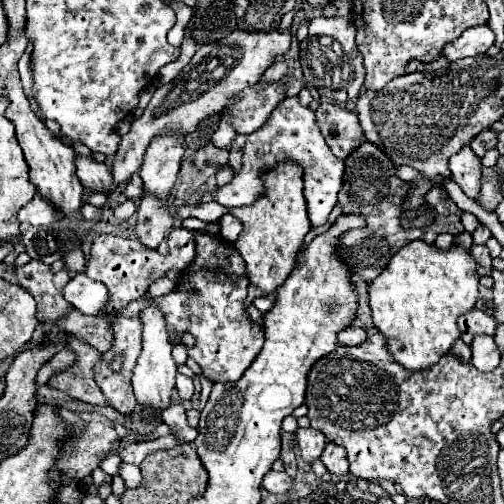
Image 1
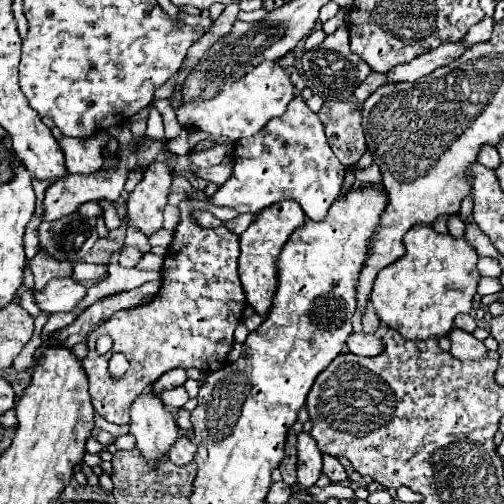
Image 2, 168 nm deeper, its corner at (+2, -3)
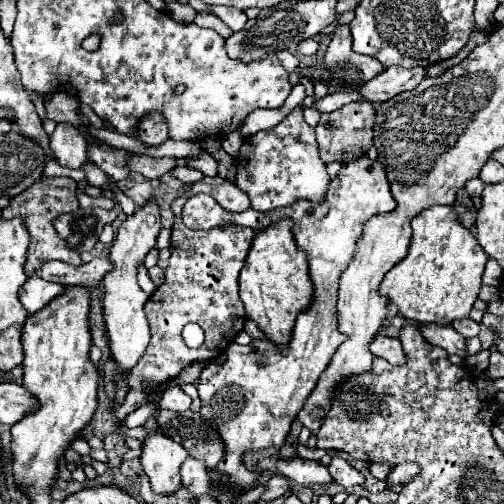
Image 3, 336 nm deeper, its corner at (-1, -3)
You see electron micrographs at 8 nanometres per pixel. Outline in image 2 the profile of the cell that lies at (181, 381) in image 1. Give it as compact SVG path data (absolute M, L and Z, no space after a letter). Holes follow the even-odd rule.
M176 387L176 389L168 389L168 391L164 391L164 393L160 395L160 399L162 399L162 403L164 403L166 407L180 409L190 397L188 397L188 393L186 393L184 387Z

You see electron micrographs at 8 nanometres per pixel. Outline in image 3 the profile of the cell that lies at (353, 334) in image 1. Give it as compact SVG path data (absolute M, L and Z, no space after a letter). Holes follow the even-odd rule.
M377 335L373 341L371 341L371 353L375 357L381 357L381 359L387 359L389 363L393 365L401 365L405 363L405 353L401 349L401 341L395 339L395 337L381 337Z

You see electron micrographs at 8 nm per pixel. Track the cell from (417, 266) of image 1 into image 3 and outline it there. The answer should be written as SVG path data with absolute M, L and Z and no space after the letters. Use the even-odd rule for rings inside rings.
M429 207L425 211L421 211L415 221L411 221L411 229L413 229L413 237L411 237L411 245L409 245L409 255L397 263L381 281L379 285L379 295L383 295L387 301L391 301L397 307L397 313L417 325L429 325L429 323L437 323L437 325L451 325L451 321L455 319L463 319L469 317L473 303L477 301L479 295L479 287L481 287L481 275L487 263L487 255L485 251L479 247L479 241L475 239L475 235L461 227L457 223L457 215L453 213L451 207Z

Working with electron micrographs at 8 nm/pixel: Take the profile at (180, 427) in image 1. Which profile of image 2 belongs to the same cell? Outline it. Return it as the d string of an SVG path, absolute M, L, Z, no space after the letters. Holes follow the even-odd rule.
M178 437L176 439L176 447L172 447L172 455L170 455L170 461L178 467L184 467L188 463L194 461L194 453L196 453L196 445L192 445L190 439L184 439L184 437Z

